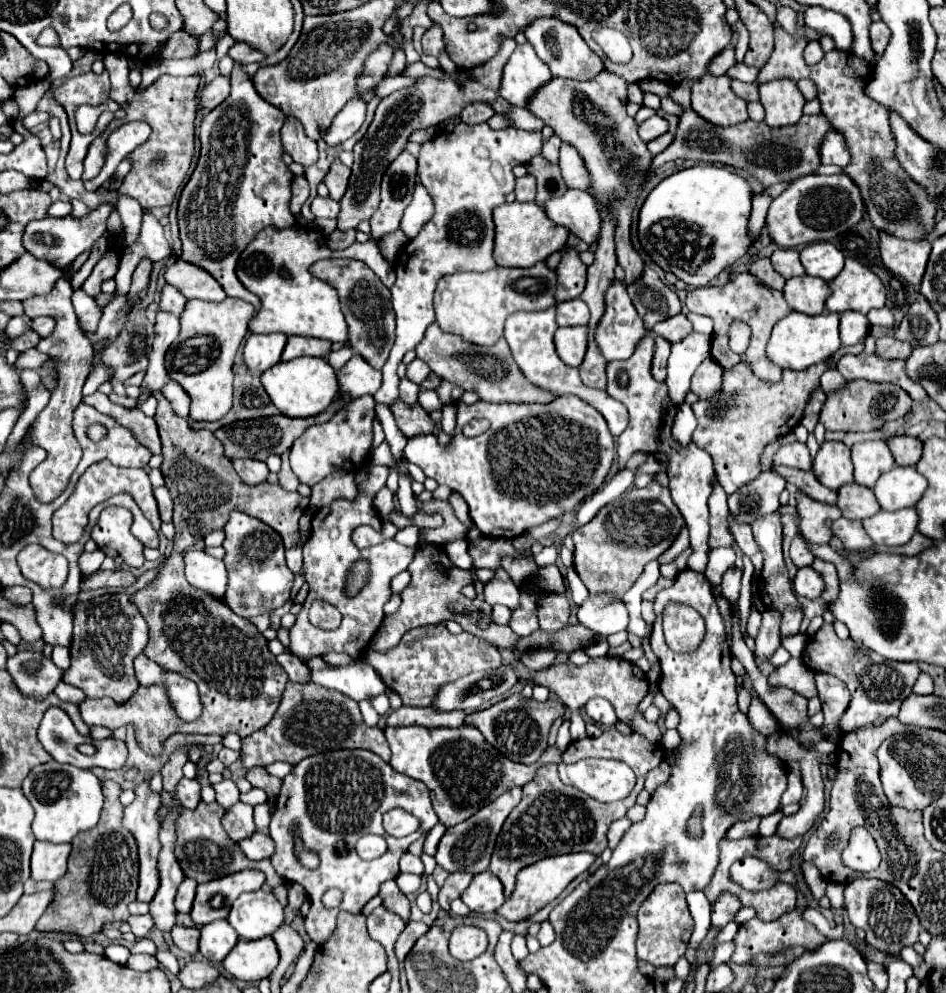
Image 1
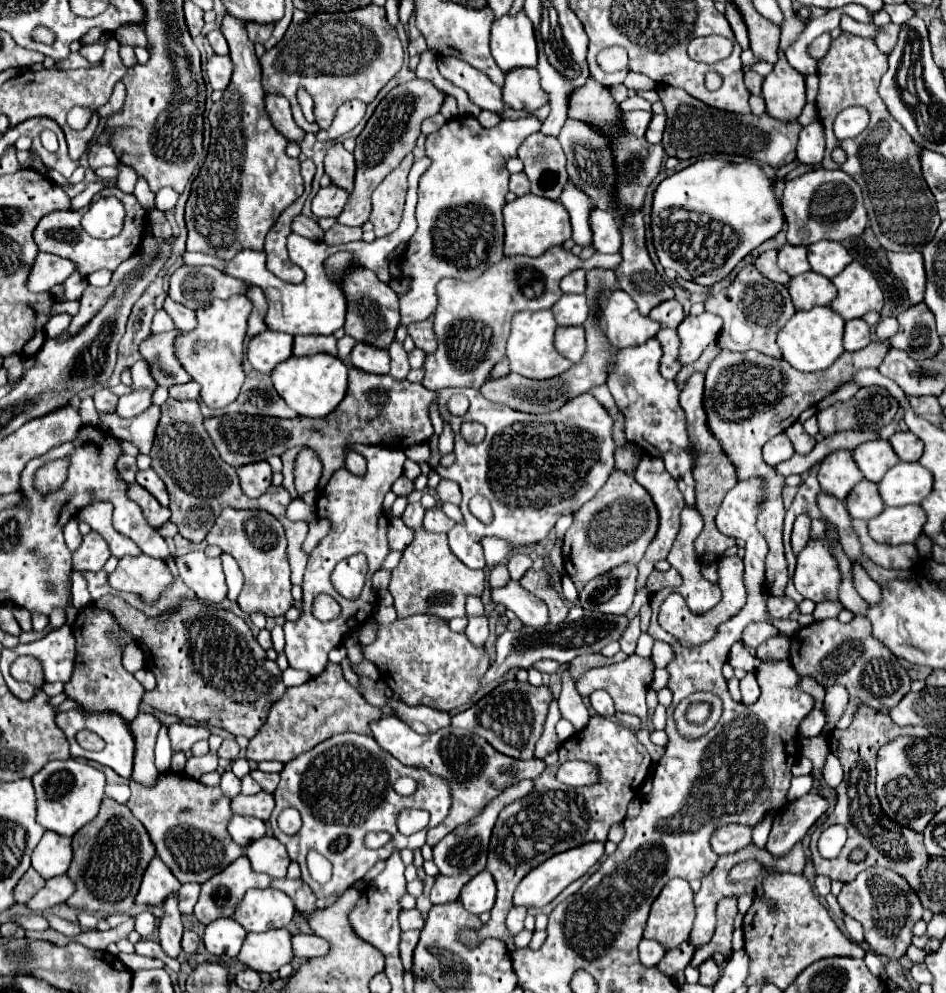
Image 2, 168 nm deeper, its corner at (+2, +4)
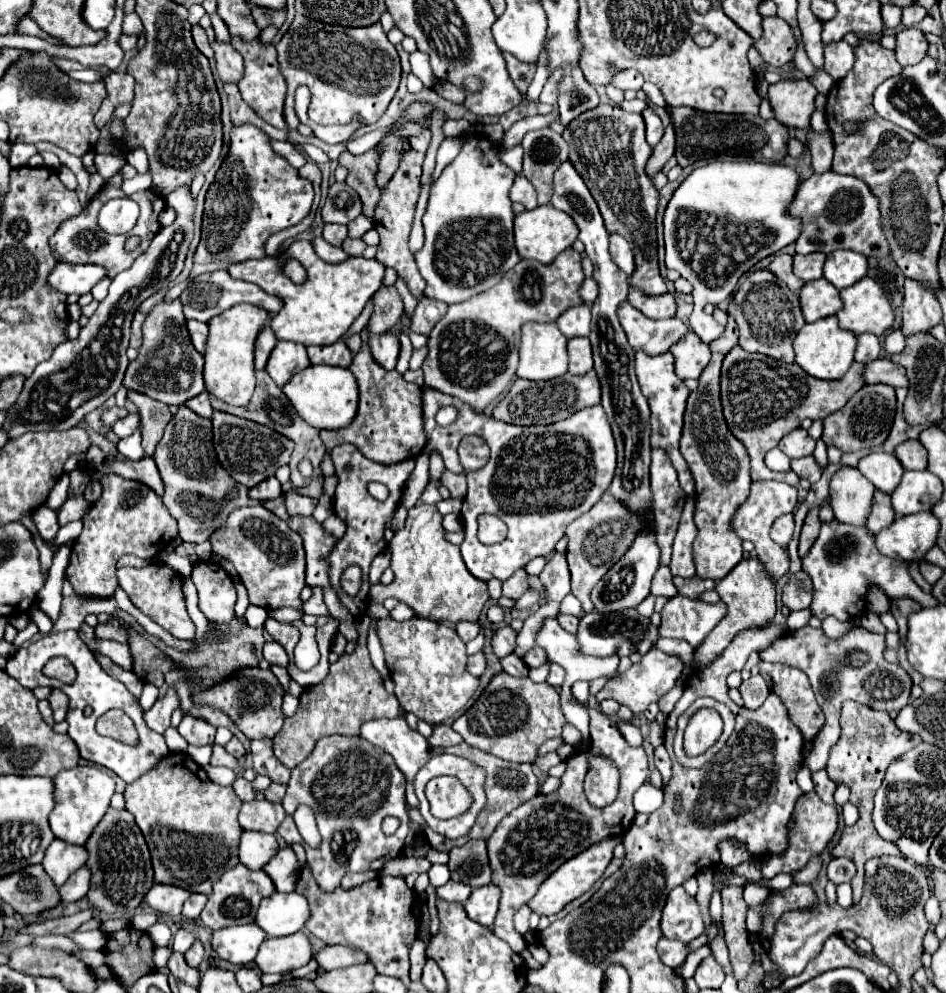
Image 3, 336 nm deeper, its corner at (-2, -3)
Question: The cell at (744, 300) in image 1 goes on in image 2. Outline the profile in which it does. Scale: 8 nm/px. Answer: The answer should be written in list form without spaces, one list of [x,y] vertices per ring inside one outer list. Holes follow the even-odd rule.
[[[746,265],[730,287],[722,289],[718,295],[710,295],[706,299],[706,311],[720,315],[724,319],[724,327],[718,337],[722,349],[730,351],[756,349],[776,359],[782,357],[782,351],[776,343],[776,335],[786,325],[786,321],[796,313],[788,289],[784,285],[772,283],[758,269],[754,271],[754,265]]]

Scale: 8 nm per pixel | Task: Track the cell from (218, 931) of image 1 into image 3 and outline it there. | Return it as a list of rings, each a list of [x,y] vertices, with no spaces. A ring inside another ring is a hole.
[[[254,924],[244,926],[230,926],[214,932],[212,936],[212,948],[214,952],[238,966],[250,964],[258,952],[258,946],[264,942],[266,934],[258,930]]]

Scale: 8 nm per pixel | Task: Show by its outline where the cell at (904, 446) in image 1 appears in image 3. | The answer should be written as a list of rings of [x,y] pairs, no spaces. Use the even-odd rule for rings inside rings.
[[[906,440],[898,444],[894,454],[906,470],[926,470],[926,464],[928,464],[926,448],[918,440]]]

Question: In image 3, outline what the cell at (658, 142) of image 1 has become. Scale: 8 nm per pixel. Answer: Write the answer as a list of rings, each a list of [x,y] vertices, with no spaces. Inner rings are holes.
[[[646,108],[642,112],[642,118],[646,122],[646,140],[650,146],[656,146],[660,142],[660,138],[664,136],[664,126],[662,126],[662,120],[654,114],[652,108]]]

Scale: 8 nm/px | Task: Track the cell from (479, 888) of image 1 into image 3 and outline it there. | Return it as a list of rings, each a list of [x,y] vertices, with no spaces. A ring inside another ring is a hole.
[[[486,884],[482,888],[472,890],[470,898],[464,904],[468,918],[490,928],[498,912],[498,900],[500,900],[500,890],[494,884]]]

